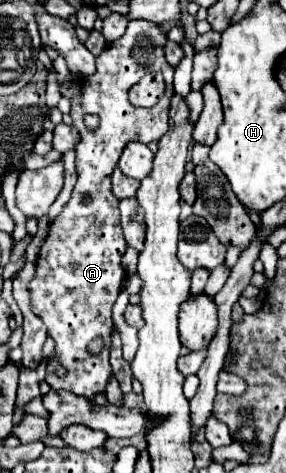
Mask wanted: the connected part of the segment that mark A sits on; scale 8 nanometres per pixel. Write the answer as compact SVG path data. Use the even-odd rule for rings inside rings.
M131 20L125 34L111 44L107 44L101 54L97 56L97 70L91 76L85 76L79 88L79 96L71 98L71 118L73 126L79 130L79 144L75 146L77 150L77 184L73 188L71 200L65 204L61 214L53 220L49 234L41 246L41 254L37 260L37 272L35 278L29 282L29 292L31 292L31 308L33 312L45 322L47 334L55 340L55 358L47 364L47 382L51 388L63 388L69 390L77 396L93 398L97 392L105 390L105 384L111 374L111 364L109 364L109 340L113 332L113 320L111 320L111 308L119 296L121 282L125 278L125 270L121 268L121 256L127 248L127 242L123 238L123 230L119 224L119 200L111 192L111 174L113 168L117 166L117 160L125 148L127 142L139 140L139 142L157 142L169 128L169 102L173 96L173 68L165 60L165 42L167 42L167 32L159 24L151 24L149 20ZM147 72L161 72L165 78L165 94L163 98L153 106L153 108L139 108L129 102L129 88L137 84ZM85 114L97 114L101 118L101 124L97 130L87 130L83 128L83 116ZM83 194L89 194L91 200L83 204ZM101 338L103 340L103 350L99 354L89 352L89 344ZM65 366L67 374L57 376L55 368Z

